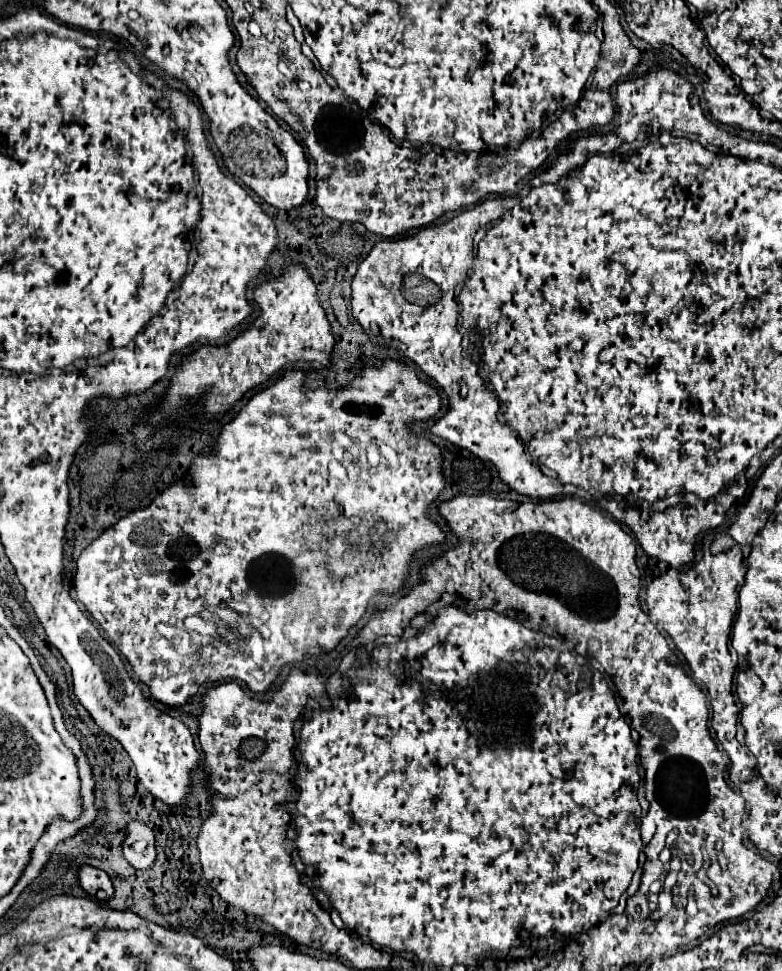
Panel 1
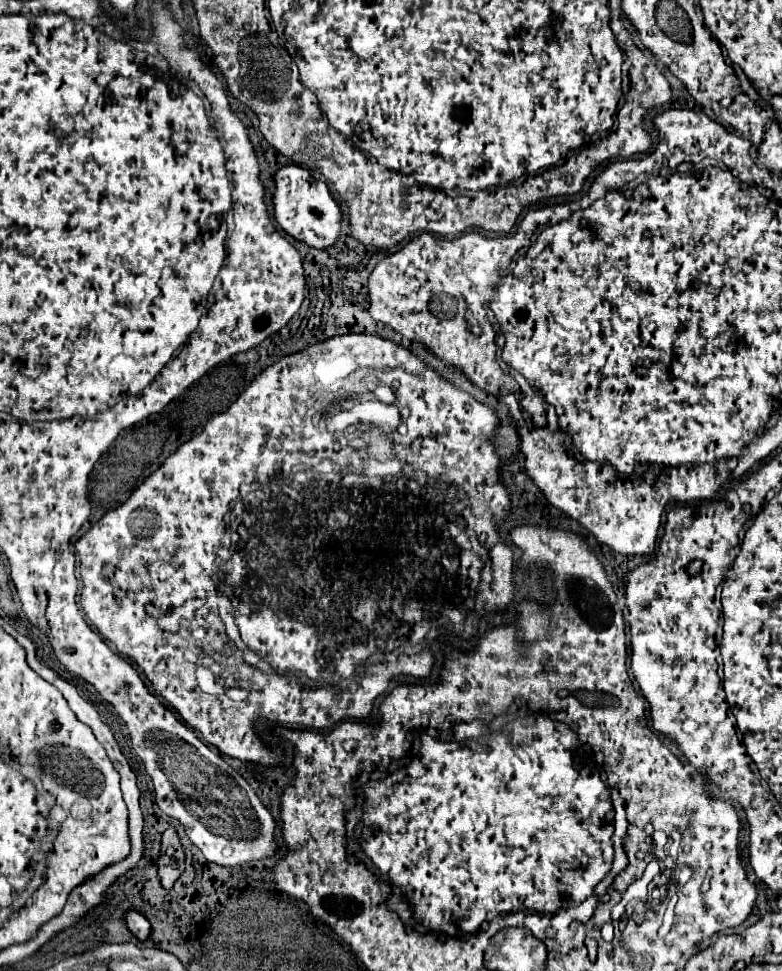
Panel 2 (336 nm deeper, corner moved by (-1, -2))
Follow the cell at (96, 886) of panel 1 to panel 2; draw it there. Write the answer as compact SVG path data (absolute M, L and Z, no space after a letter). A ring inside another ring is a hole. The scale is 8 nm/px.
M128 910L124 918L126 918L128 930L130 930L134 936L138 936L140 940L148 938L148 934L150 934L150 922L148 922L142 914L138 914L138 912L134 912L134 910Z

